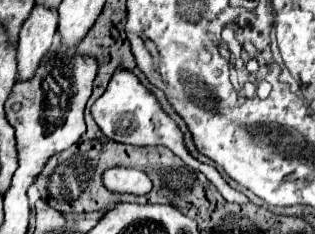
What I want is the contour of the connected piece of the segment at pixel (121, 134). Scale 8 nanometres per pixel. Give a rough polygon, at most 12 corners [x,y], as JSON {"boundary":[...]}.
{"boundary":[[124,66],[92,118],[108,138],[170,148],[228,202],[248,196],[188,152],[180,126]]}

